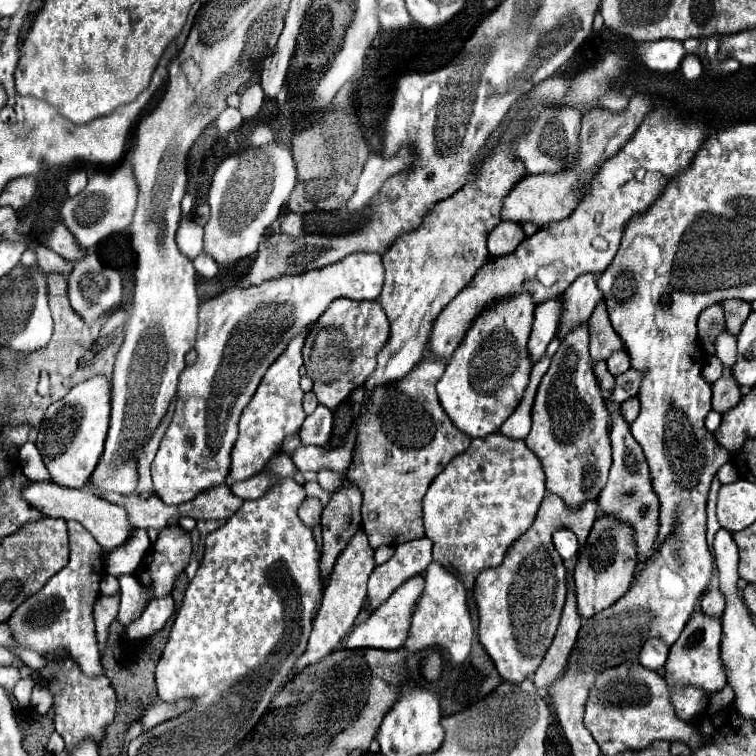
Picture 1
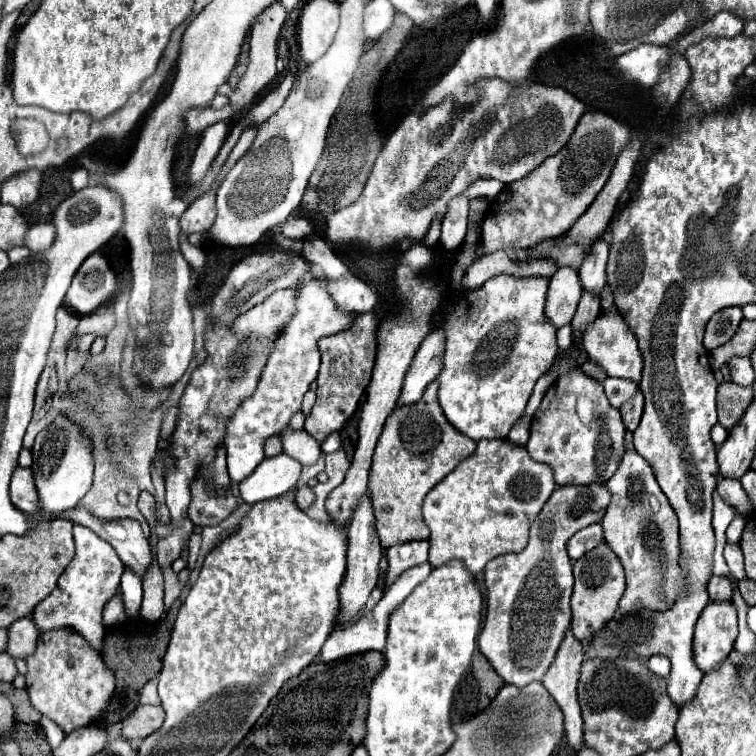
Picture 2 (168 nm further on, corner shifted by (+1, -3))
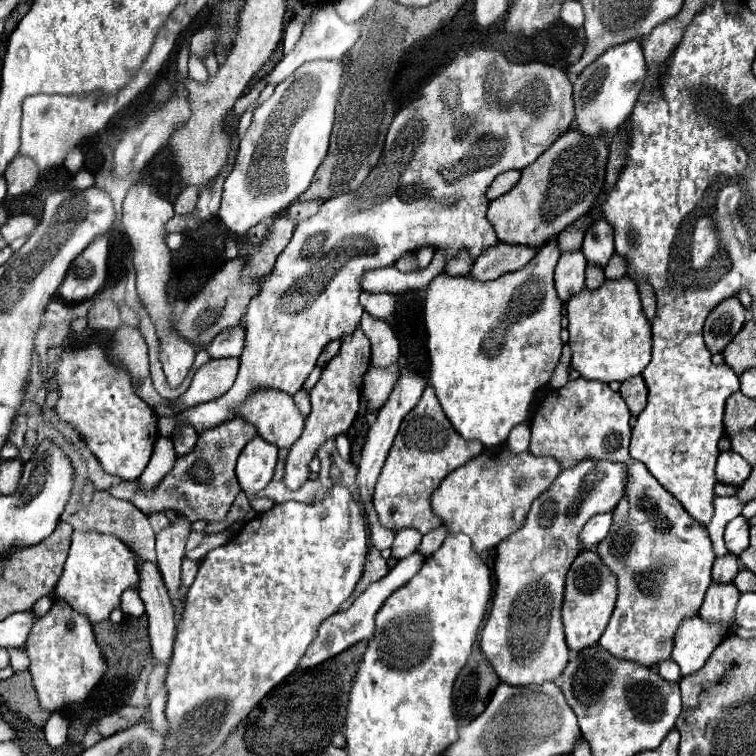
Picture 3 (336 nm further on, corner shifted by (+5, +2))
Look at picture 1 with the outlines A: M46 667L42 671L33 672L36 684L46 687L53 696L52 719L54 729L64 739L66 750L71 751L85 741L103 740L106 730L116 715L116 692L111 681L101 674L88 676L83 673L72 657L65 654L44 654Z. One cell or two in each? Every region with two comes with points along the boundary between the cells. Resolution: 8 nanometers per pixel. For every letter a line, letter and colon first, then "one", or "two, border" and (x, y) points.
A: one

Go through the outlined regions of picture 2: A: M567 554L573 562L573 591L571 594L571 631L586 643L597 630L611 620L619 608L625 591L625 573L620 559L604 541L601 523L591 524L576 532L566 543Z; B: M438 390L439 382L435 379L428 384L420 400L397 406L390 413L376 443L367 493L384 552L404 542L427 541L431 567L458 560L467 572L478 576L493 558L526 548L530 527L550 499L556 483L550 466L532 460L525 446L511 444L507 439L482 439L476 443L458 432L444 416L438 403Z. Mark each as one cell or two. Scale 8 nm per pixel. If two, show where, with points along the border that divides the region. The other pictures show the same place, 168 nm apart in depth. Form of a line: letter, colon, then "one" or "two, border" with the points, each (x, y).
A: two, border (603, 541), (600, 541), (573, 563)
B: two, border (477, 443), (473, 451), (462, 459), (423, 497), (420, 511), (429, 531), (427, 540)

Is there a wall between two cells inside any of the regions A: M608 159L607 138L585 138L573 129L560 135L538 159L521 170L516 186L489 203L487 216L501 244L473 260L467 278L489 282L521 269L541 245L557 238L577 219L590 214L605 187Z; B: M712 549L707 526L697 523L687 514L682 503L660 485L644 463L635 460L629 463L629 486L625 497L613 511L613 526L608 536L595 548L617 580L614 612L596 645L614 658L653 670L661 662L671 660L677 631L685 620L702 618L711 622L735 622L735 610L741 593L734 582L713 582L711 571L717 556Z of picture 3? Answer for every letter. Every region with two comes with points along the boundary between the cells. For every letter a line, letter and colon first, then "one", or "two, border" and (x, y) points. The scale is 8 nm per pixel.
A: two, border (501, 242), (519, 245), (537, 248)
B: two, border (712, 581), (705, 590), (698, 612), (699, 617)

